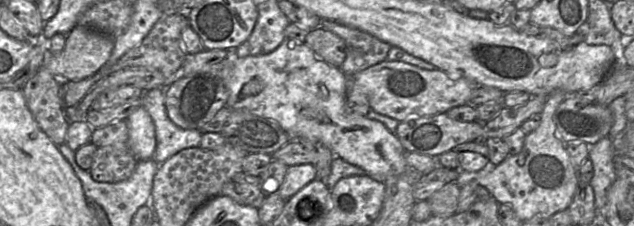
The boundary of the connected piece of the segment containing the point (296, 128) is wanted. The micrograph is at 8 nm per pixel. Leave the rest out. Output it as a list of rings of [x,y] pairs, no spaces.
[[[286,38],[278,48],[266,55],[238,58],[230,53],[228,65],[221,70],[221,76],[228,91],[226,107],[233,110],[244,109],[277,122],[289,135],[290,140],[306,138],[320,141],[335,157],[362,168],[372,179],[383,183],[389,177],[399,176],[409,169],[405,149],[396,134],[391,133],[383,123],[348,108],[349,77],[340,68],[318,58],[305,43]]]

